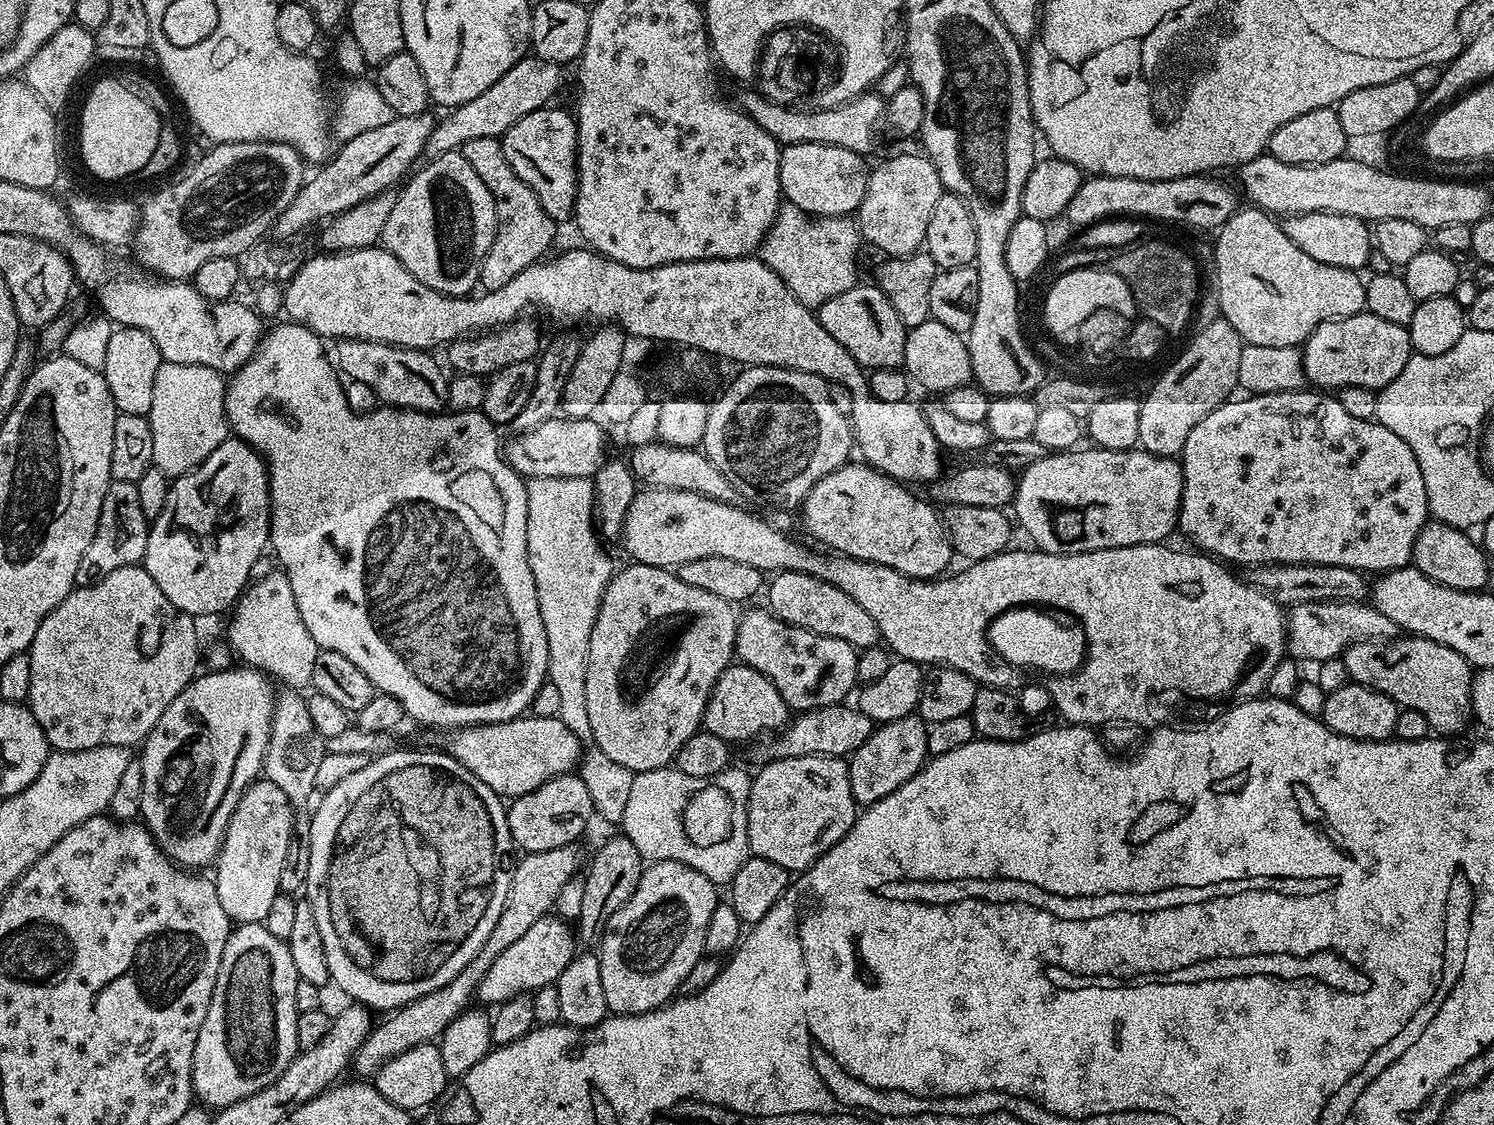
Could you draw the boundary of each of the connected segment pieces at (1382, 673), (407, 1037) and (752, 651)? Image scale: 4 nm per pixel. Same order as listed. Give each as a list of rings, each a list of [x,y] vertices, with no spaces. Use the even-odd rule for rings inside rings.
[[[1405,635],[1403,638],[1390,640],[1363,640],[1349,646],[1343,654],[1343,662],[1348,671],[1351,683],[1361,684],[1367,688],[1386,694],[1401,709],[1418,710],[1422,718],[1426,718],[1429,729],[1440,734],[1460,734],[1464,723],[1470,720],[1472,710],[1472,678],[1474,669],[1462,654],[1450,650],[1450,646],[1442,646],[1438,642],[1428,640],[1424,636]]]
[[[579,843],[558,846],[554,850],[542,850],[541,852],[530,852],[521,855],[515,861],[512,869],[512,881],[510,890],[506,894],[506,906],[502,906],[502,914],[498,914],[498,923],[494,930],[490,930],[490,938],[486,946],[446,986],[418,998],[414,1002],[404,1005],[403,1008],[397,1008],[391,1013],[389,1020],[384,1020],[375,1025],[372,1033],[364,1039],[362,1046],[356,1051],[354,1061],[354,1072],[356,1068],[357,1077],[368,1078],[375,1074],[376,1071],[390,1058],[402,1054],[419,1044],[431,1044],[439,1041],[440,1035],[454,1022],[454,1018],[461,1016],[469,1007],[468,1004],[477,995],[482,978],[490,970],[494,958],[506,950],[506,946],[514,946],[534,922],[538,922],[543,916],[549,915],[556,907],[556,899],[562,886],[571,876],[577,875],[585,867],[586,854],[580,849]]]
[[[771,611],[748,612],[736,625],[735,659],[766,674],[793,713],[809,712],[822,706],[847,701],[857,687],[857,649],[842,638],[814,634],[779,620]],[[849,695],[849,696],[848,696]],[[848,696],[848,697],[847,697]]]

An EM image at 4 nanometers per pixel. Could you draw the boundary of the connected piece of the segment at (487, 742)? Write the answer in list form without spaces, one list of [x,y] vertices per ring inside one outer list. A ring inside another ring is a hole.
[[[525,714],[514,718],[510,722],[494,722],[493,724],[475,724],[469,728],[458,728],[447,733],[448,736],[442,744],[443,751],[453,758],[470,774],[474,774],[490,790],[494,790],[501,798],[515,798],[522,794],[530,794],[530,790],[538,790],[546,782],[550,782],[555,776],[567,776],[579,765],[582,755],[582,742],[560,721],[559,715],[554,717],[538,717],[533,714]]]

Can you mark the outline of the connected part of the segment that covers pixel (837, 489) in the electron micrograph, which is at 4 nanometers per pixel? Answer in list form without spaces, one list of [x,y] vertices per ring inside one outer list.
[[[849,462],[819,480],[799,511],[805,530],[833,553],[890,566],[919,580],[943,577],[954,561],[948,529],[927,499],[915,500],[908,492],[900,481],[891,480],[877,468]]]

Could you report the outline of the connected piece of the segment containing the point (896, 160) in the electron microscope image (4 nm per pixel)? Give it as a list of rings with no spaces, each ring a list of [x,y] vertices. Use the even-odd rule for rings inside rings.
[[[919,155],[892,156],[877,168],[875,165],[868,173],[866,194],[854,216],[863,243],[873,244],[888,258],[921,251],[926,226],[930,226],[930,214],[934,214],[934,205],[946,191],[931,160],[927,155]]]

